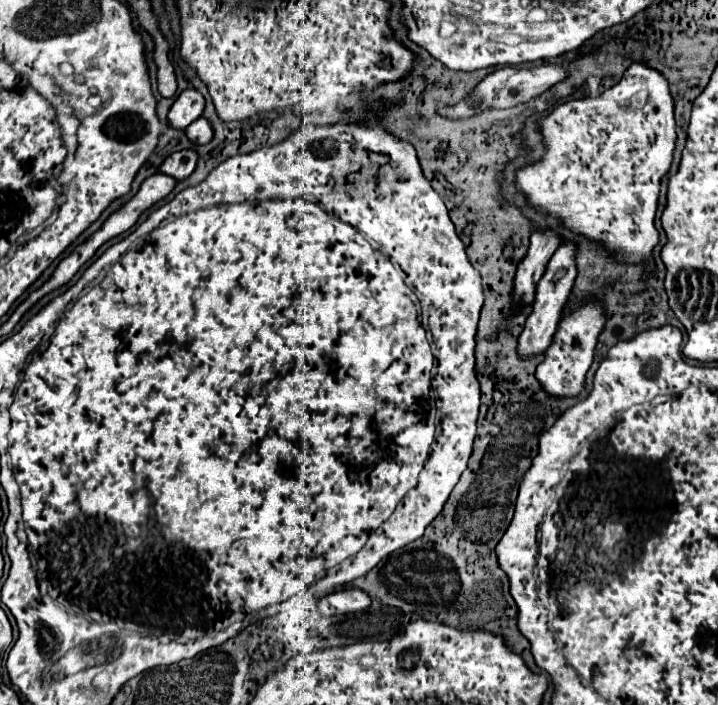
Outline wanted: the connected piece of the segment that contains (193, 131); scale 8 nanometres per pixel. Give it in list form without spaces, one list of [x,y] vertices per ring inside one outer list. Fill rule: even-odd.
[[[200,116],[198,120],[194,120],[188,128],[186,128],[186,134],[188,134],[188,138],[194,142],[194,144],[208,144],[210,140],[212,140],[212,134],[214,134],[214,130],[212,130],[212,126],[210,126],[210,122],[204,118],[204,116]]]

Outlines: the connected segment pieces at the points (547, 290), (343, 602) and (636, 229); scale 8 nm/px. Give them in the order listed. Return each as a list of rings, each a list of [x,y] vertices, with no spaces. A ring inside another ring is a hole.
[[[562,242],[558,246],[558,250],[554,252],[554,256],[550,258],[548,266],[546,266],[546,272],[544,276],[540,278],[538,286],[536,286],[536,296],[534,296],[534,302],[532,302],[532,314],[528,316],[526,320],[526,326],[520,334],[520,340],[518,340],[518,350],[520,350],[520,356],[522,358],[532,358],[540,352],[544,352],[550,342],[552,342],[552,336],[558,328],[558,322],[562,320],[562,308],[572,292],[572,286],[574,286],[574,280],[576,280],[576,242]]]
[[[348,588],[348,590],[334,592],[334,594],[324,596],[318,602],[318,608],[324,616],[358,612],[358,610],[366,610],[368,606],[370,606],[370,596],[360,588]]]
[[[632,64],[622,80],[612,86],[610,90],[602,92],[600,96],[596,98],[582,98],[582,100],[570,100],[562,106],[558,106],[552,114],[548,116],[542,116],[540,118],[540,128],[542,128],[542,136],[544,136],[544,142],[546,142],[546,154],[540,162],[524,168],[518,172],[518,180],[516,184],[526,192],[528,200],[534,204],[534,208],[542,214],[554,214],[558,218],[562,218],[564,226],[578,232],[578,234],[584,234],[592,240],[598,240],[600,244],[604,244],[608,250],[614,252],[614,256],[618,260],[624,260],[628,264],[640,264],[640,262],[650,262],[652,266],[652,248],[656,246],[658,242],[658,230],[654,228],[654,214],[656,214],[656,204],[658,204],[658,192],[660,192],[660,178],[668,172],[670,164],[672,164],[672,152],[674,152],[674,140],[676,140],[676,122],[674,122],[674,106],[672,106],[672,96],[668,94],[668,82],[666,78],[652,70],[650,66],[646,64]]]

